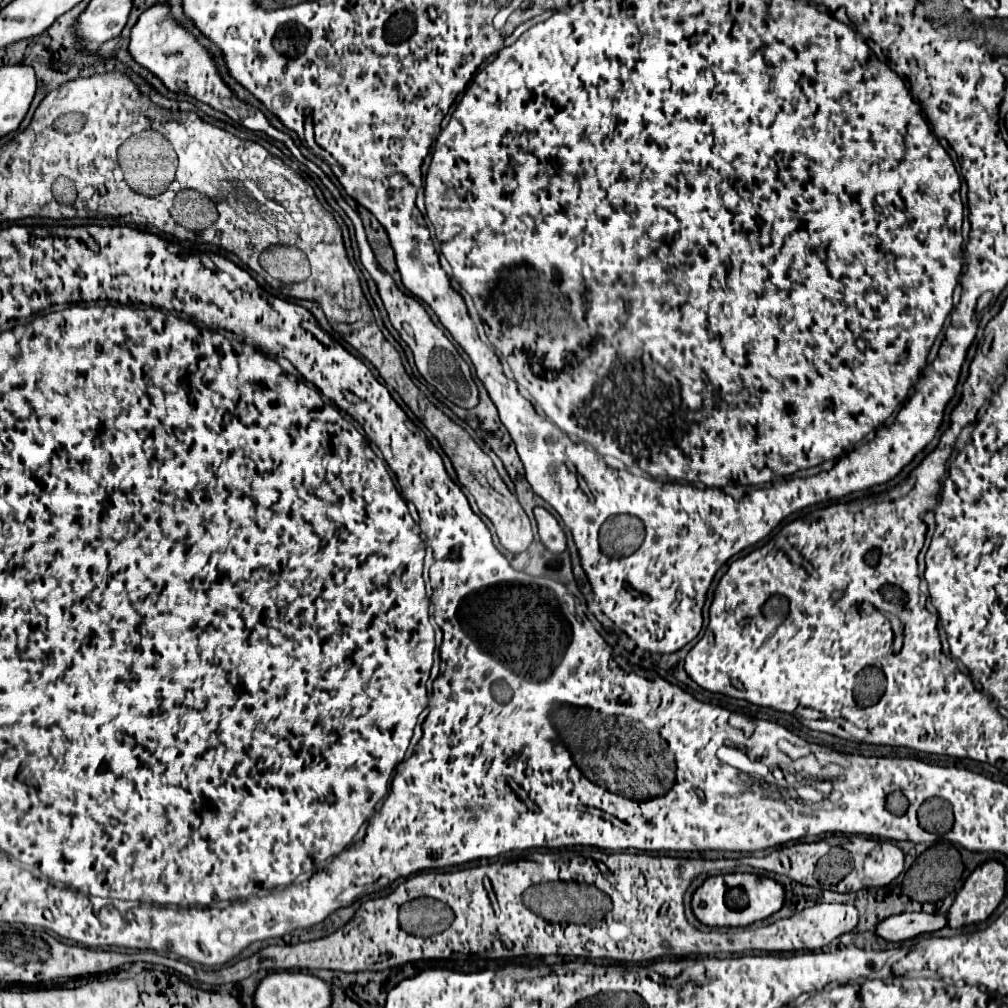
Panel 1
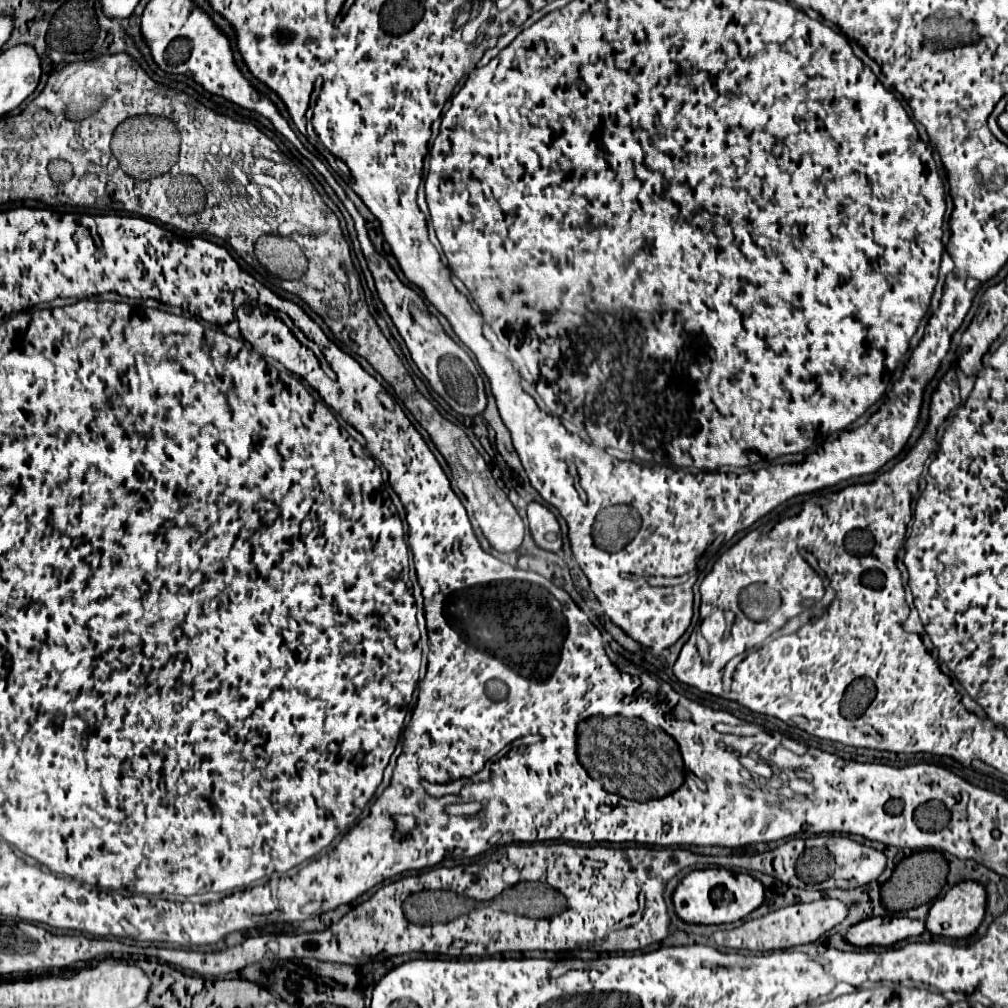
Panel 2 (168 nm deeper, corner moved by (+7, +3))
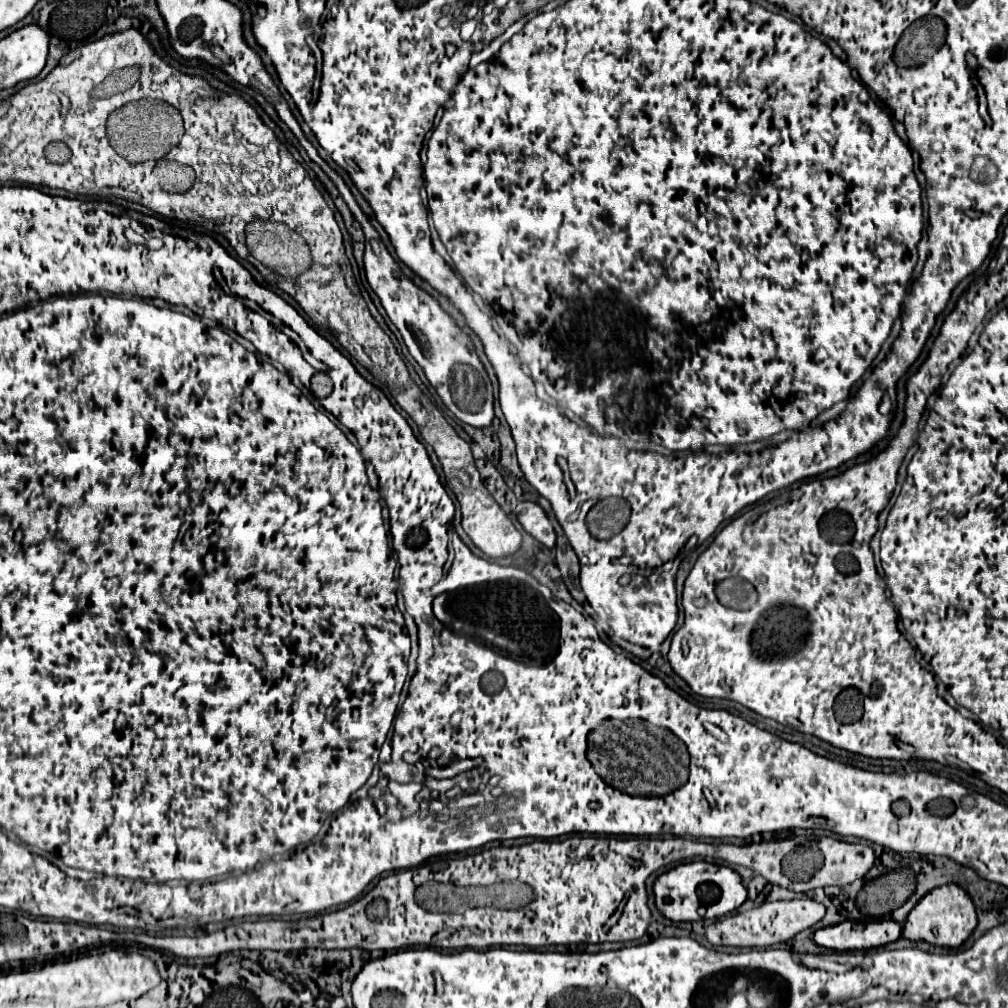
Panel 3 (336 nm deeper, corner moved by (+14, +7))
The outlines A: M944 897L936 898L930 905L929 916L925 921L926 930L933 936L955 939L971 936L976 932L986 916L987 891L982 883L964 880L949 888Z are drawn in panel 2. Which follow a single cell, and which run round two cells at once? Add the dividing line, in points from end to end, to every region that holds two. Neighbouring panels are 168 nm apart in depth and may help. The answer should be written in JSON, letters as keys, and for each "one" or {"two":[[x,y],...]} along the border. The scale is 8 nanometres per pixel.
{"A":"one"}

